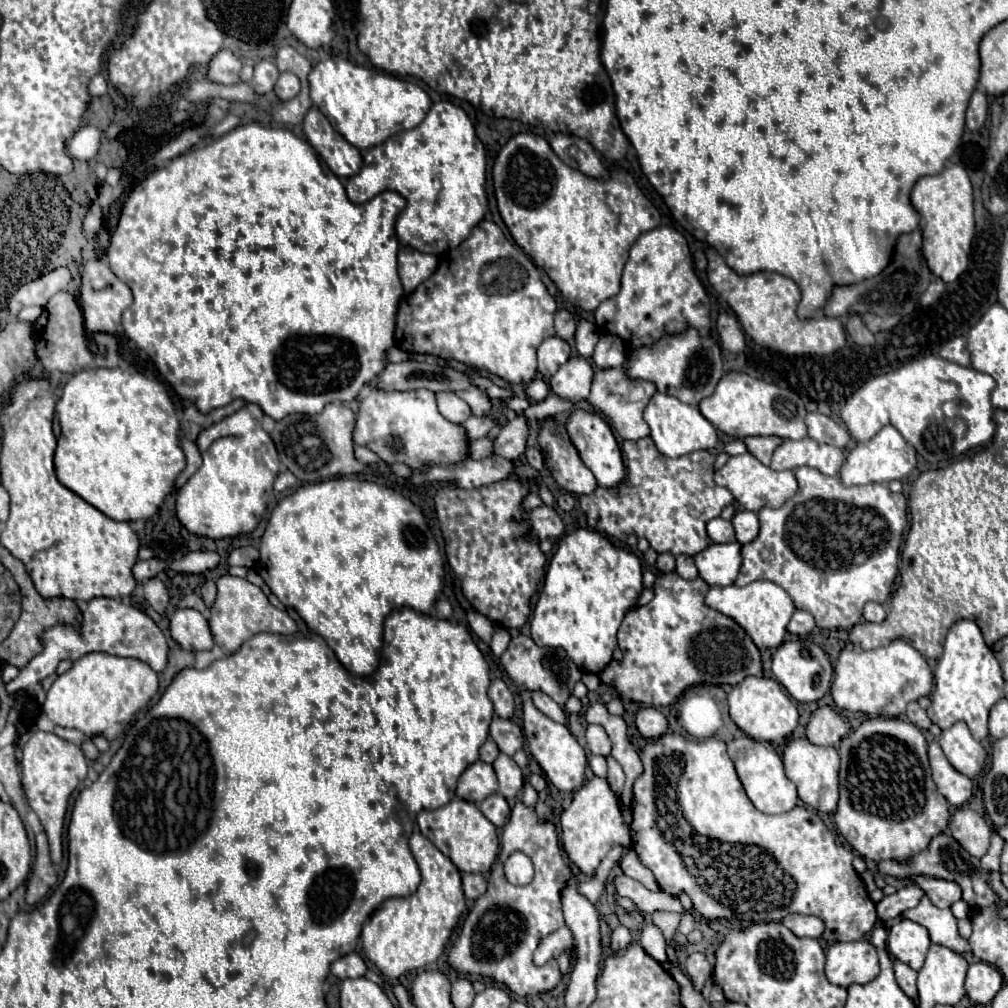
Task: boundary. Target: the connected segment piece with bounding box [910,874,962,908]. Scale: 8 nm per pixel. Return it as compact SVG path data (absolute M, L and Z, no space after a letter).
M916 874L916 878L910 878L910 882L920 886L926 892L926 896L932 900L932 904L938 908L950 908L962 896L960 886L956 882L928 878L926 874Z

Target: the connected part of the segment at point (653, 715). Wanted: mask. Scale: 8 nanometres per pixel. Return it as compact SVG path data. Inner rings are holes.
M640 708L636 714L636 726L644 738L652 738L652 740L668 732L666 716L656 708Z

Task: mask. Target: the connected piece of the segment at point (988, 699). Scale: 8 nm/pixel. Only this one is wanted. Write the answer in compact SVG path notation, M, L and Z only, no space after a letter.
M960 620L948 630L944 654L934 670L934 680L936 682L930 696L932 704L928 706L928 718L942 730L956 722L966 722L978 742L988 738L988 712L1000 698L1004 698L1004 678L1002 668L992 650L984 644L976 622Z

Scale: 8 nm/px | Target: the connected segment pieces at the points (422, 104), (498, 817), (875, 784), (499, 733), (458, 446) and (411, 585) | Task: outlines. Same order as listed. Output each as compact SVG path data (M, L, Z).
M336 56L312 66L308 82L310 98L318 110L330 120L336 132L360 150L372 148L396 132L418 126L432 104L420 86Z
M490 794L486 800L482 800L482 802L478 804L478 808L480 808L480 812L482 812L496 828L504 826L506 818L510 816L510 806L508 806L508 802L506 802L500 794Z
M898 718L864 720L840 742L840 802L834 820L838 832L864 860L908 862L920 854L920 850L926 850L928 842L932 842L936 834L942 834L946 830L950 818L948 802L930 778L926 750L928 744L920 728Z
M500 716L492 718L490 738L498 744L500 752L504 752L508 756L512 756L516 750L520 750L524 746L522 730L512 720L502 720Z
M370 384L370 394L360 402L358 420L354 426L354 442L370 448L384 462L404 462L412 470L442 464L458 466L470 458L470 440L464 426L448 422L436 406L432 390L410 392L382 392Z
M337 476L306 484L280 500L262 536L258 568L266 574L262 578L272 594L276 594L284 606L294 608L308 628L326 640L342 666L354 676L370 676L378 668L382 624L390 610L408 606L428 614L442 590L444 576L438 542L414 504L386 486L362 482L354 476Z

